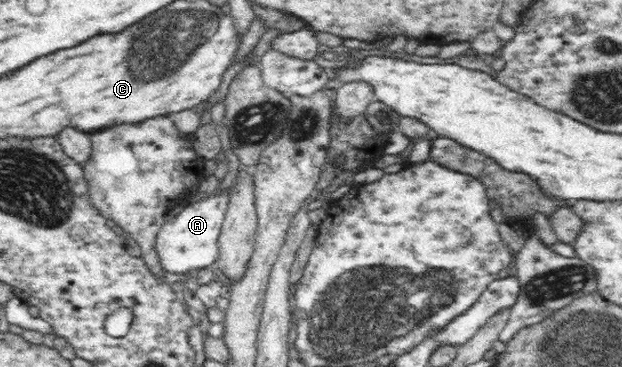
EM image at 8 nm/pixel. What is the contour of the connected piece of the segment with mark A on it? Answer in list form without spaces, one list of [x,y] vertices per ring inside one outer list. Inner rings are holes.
[[[231,187],[212,192],[203,199],[185,205],[181,211],[175,211],[160,228],[153,247],[160,266],[167,272],[186,274],[191,270],[209,267],[217,260],[218,240],[228,209],[228,192]]]

